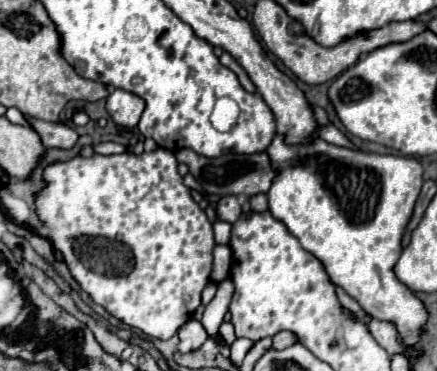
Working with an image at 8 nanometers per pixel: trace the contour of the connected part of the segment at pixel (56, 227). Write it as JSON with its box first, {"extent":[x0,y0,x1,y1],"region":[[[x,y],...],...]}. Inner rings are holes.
{"extent":[36,148,212,340],"region":[[[164,148],[144,152],[142,156],[78,156],[70,162],[48,166],[44,170],[48,186],[36,198],[36,212],[44,222],[40,234],[62,252],[82,290],[124,324],[160,340],[172,338],[178,328],[192,318],[212,274],[212,224],[204,210],[192,200],[190,188],[184,186],[176,166],[174,154]]]}

